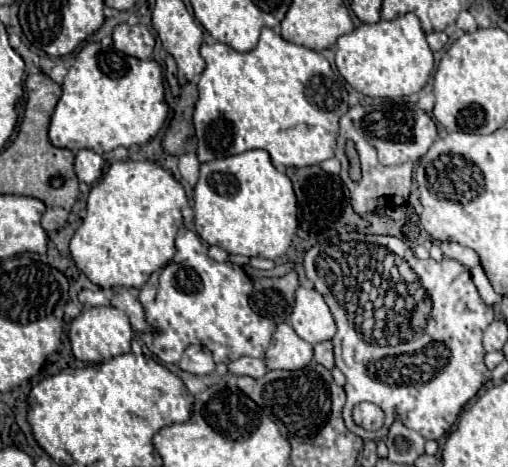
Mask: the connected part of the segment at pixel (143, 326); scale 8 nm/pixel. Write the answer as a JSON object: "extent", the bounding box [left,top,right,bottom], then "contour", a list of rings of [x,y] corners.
{"extent":[79,288,159,333],"contour":[[[99,288],[96,291],[85,289],[79,293],[79,301],[87,305],[114,306],[125,310],[131,326],[139,333],[159,333],[159,329],[151,327],[145,318],[145,311],[136,297],[127,288]]]}

